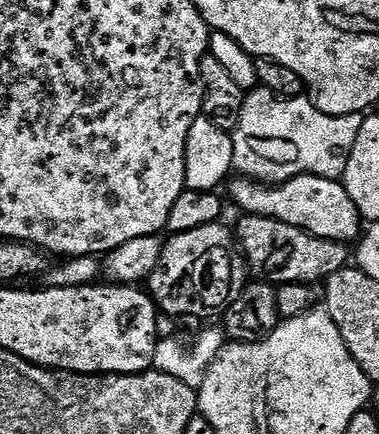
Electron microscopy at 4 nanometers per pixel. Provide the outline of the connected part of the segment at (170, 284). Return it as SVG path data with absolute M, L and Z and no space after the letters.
M221 222L191 228L191 232L172 235L161 248L159 264L151 272L147 293L162 315L176 320L213 318L224 315L247 284L245 256L234 231Z

